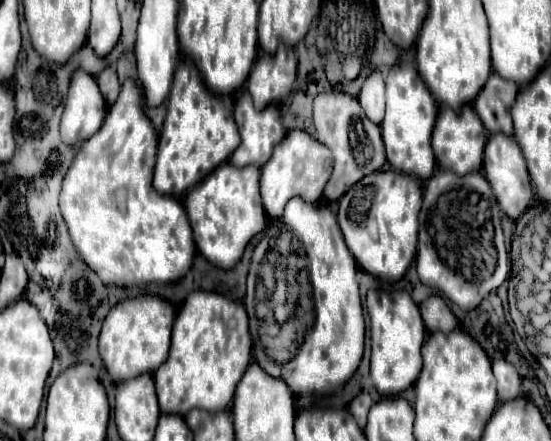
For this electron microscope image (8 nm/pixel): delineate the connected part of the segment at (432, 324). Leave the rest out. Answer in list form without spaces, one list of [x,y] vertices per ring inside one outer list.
[[[429,296],[427,300],[423,300],[419,304],[419,308],[421,308],[421,316],[423,316],[423,322],[429,332],[441,330],[441,332],[449,334],[459,326],[457,318],[453,316],[453,312],[449,310],[449,306],[445,304],[445,300],[441,296]]]

